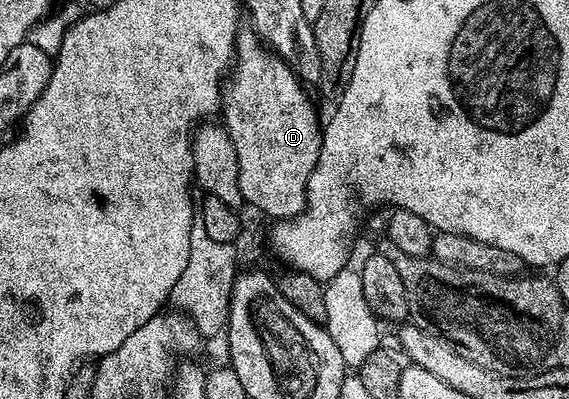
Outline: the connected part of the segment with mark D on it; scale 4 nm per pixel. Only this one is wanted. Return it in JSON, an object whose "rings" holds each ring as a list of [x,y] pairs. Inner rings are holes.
{"rings":[[[237,31],[236,34],[234,63],[222,96],[222,124],[228,130],[234,154],[238,154],[238,186],[242,190],[244,204],[253,204],[258,211],[265,212],[268,216],[276,216],[272,218],[277,221],[290,220],[304,211],[310,174],[320,153],[322,120],[316,117],[316,108],[308,97],[309,89],[291,66],[269,51],[255,31],[244,31]]]}

